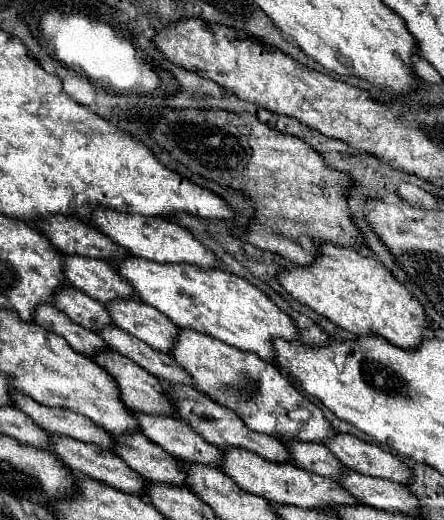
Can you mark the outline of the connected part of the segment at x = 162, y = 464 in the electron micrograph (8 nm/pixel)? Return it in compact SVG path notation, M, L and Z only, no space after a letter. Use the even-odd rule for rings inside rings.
M143 433L121 435L117 439L123 443L123 447L119 447L115 453L119 453L125 463L131 463L131 467L135 467L135 471L139 471L145 479L153 483L185 487L187 471L183 461L167 453L157 443L149 441Z

